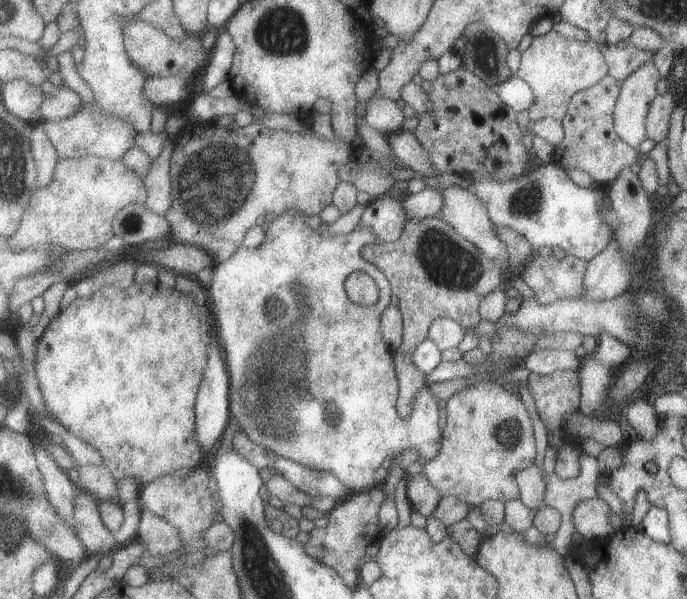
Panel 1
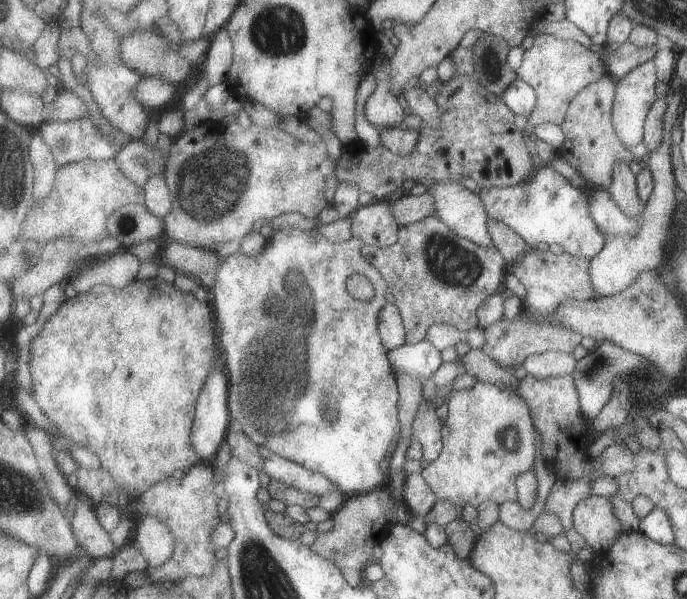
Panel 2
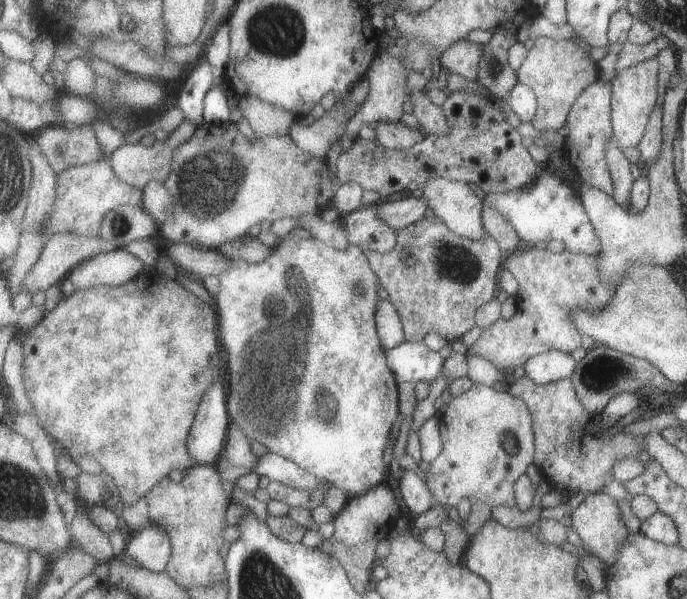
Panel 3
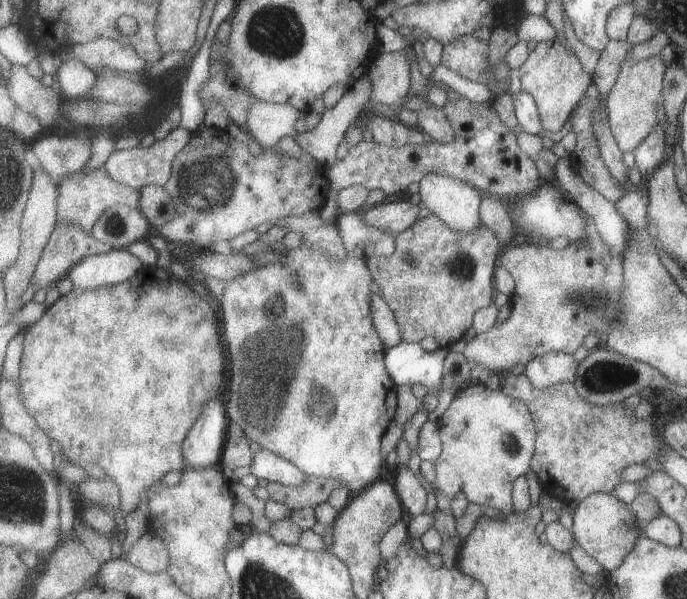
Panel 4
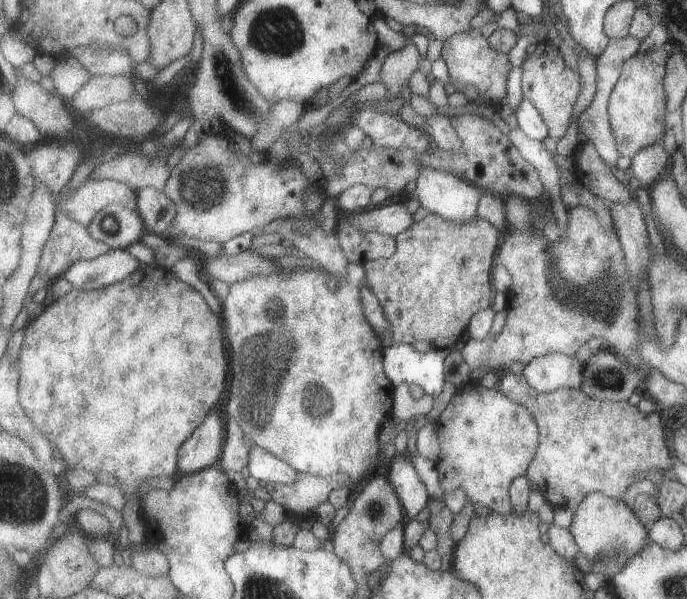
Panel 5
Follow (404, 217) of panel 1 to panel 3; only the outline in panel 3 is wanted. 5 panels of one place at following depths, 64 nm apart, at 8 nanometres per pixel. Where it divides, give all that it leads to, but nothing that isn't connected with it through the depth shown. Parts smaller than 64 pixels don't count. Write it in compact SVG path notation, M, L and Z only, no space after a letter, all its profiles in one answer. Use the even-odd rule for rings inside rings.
M379 204L365 206L365 208L361 208L361 210L357 210L357 212L353 212L353 214L349 214L349 216L343 218L343 224L345 224L347 234L349 234L349 244L357 244L359 248L363 248L365 254L367 254L369 250L385 254L385 252L391 252L391 250L399 244L399 232L393 230L393 228L385 222L385 218L379 216L379 210L377 210L377 208L379 208Z

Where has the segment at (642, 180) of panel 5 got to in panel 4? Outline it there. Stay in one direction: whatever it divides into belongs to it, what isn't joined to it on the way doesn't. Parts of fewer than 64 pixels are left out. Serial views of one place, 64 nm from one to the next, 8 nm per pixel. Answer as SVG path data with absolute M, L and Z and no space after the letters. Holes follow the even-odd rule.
M655 122L653 130L639 142L633 150L635 170L643 176L643 180L665 160L665 132L659 122Z

